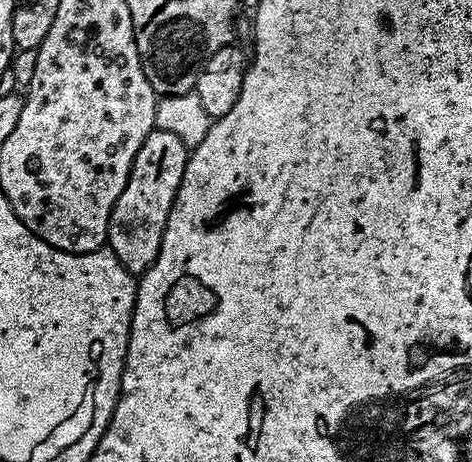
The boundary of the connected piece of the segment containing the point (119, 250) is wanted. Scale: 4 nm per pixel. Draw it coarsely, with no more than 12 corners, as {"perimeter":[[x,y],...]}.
{"perimeter":[[158,129],[112,208],[108,249],[141,276],[160,252],[188,149]]}

